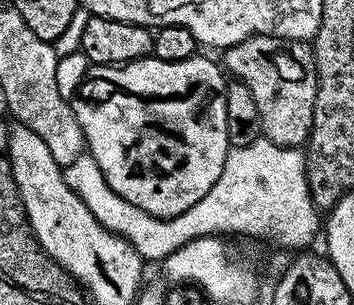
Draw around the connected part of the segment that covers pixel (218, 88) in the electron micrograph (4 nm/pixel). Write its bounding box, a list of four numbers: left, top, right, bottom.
[70,55,227,225]

